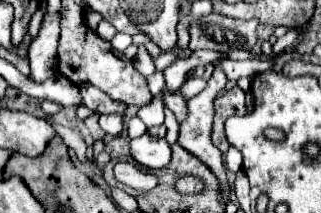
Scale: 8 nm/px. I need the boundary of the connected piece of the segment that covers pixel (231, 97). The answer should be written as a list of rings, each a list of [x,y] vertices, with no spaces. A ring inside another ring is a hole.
[[[233,86],[233,90],[225,92],[221,98],[215,98],[215,130],[213,130],[213,142],[217,148],[227,142],[223,134],[223,122],[229,114],[247,114],[247,92],[243,92],[239,86]]]

